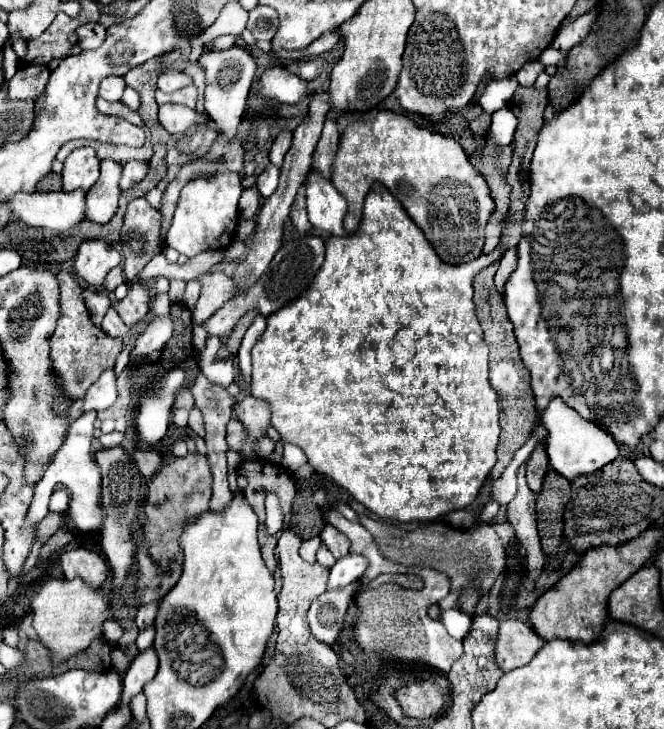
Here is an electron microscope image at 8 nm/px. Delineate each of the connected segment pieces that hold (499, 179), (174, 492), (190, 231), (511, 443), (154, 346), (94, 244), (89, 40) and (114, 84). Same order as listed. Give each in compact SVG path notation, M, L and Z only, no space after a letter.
M486 145L482 151L470 157L470 163L476 167L476 171L488 181L492 199L496 203L496 211L486 227L486 245L484 245L486 255L498 247L502 223L508 217L510 185L506 183L506 173L508 173L510 161L512 161L512 147L496 149L492 145Z
M188 453L182 459L174 459L168 465L162 465L160 471L154 475L148 487L148 501L144 503L144 513L148 515L148 523L144 525L144 535L138 545L136 563L138 563L138 595L142 603L150 603L162 595L166 595L180 579L182 573L182 547L178 547L178 535L182 533L182 523L188 519L196 519L198 515L208 511L210 491L212 487L212 475L208 469L208 459L200 453Z
M218 171L212 177L200 177L190 181L182 193L174 213L174 221L166 233L166 243L186 257L194 257L200 251L224 249L234 241L238 223L238 199L242 193L242 177L230 171Z
M492 263L490 267L482 269L474 279L474 303L476 303L476 315L482 323L484 339L490 347L490 383L500 395L500 443L498 443L498 463L490 471L490 481L498 479L502 471L510 465L514 453L526 443L530 437L534 423L536 423L536 405L534 395L530 389L530 371L524 367L518 351L518 343L512 331L512 321L506 315L504 297L498 293L494 285L494 273L498 269L498 263Z
M170 315L156 317L156 319L146 327L146 331L138 337L136 347L132 349L132 355L144 357L144 355L158 353L158 351L166 345L166 341L172 337L172 331L174 331L174 325L172 325Z
M84 241L74 257L74 273L92 287L100 287L110 269L120 265L120 253L106 241Z
M84 23L78 31L80 35L80 49L96 49L106 39L106 27L102 23Z
M106 77L100 83L100 97L108 101L120 101L124 89L126 89L124 77Z

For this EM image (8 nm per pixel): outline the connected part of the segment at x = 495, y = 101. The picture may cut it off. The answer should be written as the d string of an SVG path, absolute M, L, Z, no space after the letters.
M508 77L504 81L490 81L488 87L484 89L484 93L480 95L480 105L484 109L484 113L492 115L494 111L506 107L514 95L518 87L518 81L514 77Z

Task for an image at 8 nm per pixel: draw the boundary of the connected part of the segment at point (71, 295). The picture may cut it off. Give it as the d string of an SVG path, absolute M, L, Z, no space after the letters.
M70 271L60 273L60 319L54 335L50 337L50 345L52 345L50 359L54 365L54 373L62 379L62 389L72 401L84 397L88 387L98 381L100 373L114 367L114 361L124 347L122 341L108 337L94 323L90 335L90 317L82 297L82 285Z

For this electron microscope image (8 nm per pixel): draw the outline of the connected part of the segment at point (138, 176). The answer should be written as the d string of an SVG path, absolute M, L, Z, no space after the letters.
M126 161L124 163L124 173L122 173L122 179L120 179L120 189L126 191L134 185L138 185L146 173L148 173L148 163L146 161Z

